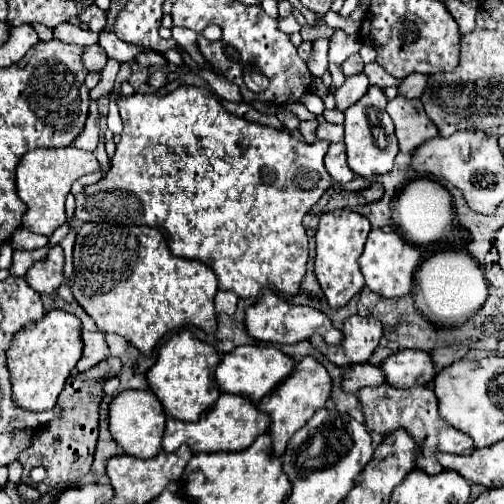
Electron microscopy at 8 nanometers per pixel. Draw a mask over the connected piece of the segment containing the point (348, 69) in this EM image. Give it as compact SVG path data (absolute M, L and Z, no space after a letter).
M355 53L355 55L351 55L351 57L347 57L345 61L343 61L343 73L345 73L345 77L351 77L351 75L357 75L357 73L361 73L363 71L363 61L361 61L361 57L359 57L359 53Z

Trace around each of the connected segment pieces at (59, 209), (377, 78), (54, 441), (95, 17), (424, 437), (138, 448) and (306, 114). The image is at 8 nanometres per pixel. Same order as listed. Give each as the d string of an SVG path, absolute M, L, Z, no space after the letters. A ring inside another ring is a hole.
M77 147L63 149L37 149L27 151L17 165L17 193L27 205L27 213L23 215L23 227L33 233L51 237L57 227L65 223L65 197L71 191L71 185L79 179L79 175L101 171L99 161L91 151L81 151Z
M367 63L367 65L365 65L365 75L369 77L371 85L377 85L377 87L381 87L381 89L385 89L385 87L389 87L389 85L395 85L395 87L401 85L401 81L395 79L393 75L389 75L379 63Z
M107 357L105 361L97 363L93 369L79 373L77 377L67 379L65 389L59 395L59 405L63 405L63 415L55 421L49 421L45 427L41 427L35 433L33 445L25 449L19 455L19 461L23 465L23 477L21 483L33 485L39 493L47 493L63 483L75 483L79 477L87 475L93 463L95 443L97 443L97 425L99 425L99 403L103 397L103 383L109 377L119 375L121 361L119 357ZM33 467L45 467L47 479L43 483L33 483L29 473Z
M93 3L93 5L89 5L89 9L85 9L85 13L81 13L79 21L85 23L87 27L91 27L91 31L99 33L99 31L105 29L105 15L107 15L107 13L103 13L103 9L99 9L99 7Z
M387 383L379 385L379 387L363 387L359 391L359 403L363 409L363 417L365 417L365 427L369 431L375 431L379 435L387 435L397 431L397 427L405 429L417 443L417 451L421 455L417 455L417 467L429 475L441 473L443 467L437 461L435 453L443 451L443 453L463 453L463 433L453 429L439 413L437 413L437 397L433 393L433 389L417 385L411 389L395 389Z
M127 389L121 391L111 403L109 403L109 431L115 443L133 457L149 459L161 451L161 437L165 429L165 411L161 401L151 391L137 391Z
M290 103L284 105L284 107L293 111L301 121L316 120L316 115L309 112L308 109L301 103Z

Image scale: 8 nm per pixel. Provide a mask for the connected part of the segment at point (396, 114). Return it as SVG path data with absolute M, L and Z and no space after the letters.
M397 95L387 103L387 113L395 123L395 135L403 153L413 153L421 143L439 135L419 99Z

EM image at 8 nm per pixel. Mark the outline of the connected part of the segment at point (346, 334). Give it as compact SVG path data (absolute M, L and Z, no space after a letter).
M351 315L341 325L341 333L343 333L341 347L349 361L367 363L367 359L373 355L375 347L383 337L383 327L381 321L377 321L375 317Z

